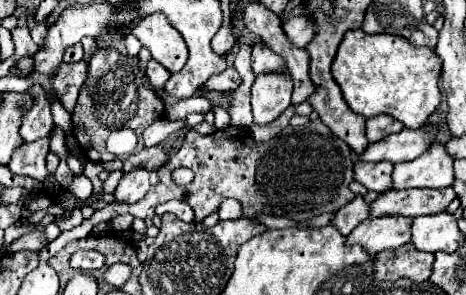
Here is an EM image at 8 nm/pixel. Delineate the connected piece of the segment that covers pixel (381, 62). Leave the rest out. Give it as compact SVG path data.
M362 28L348 30L344 40L338 46L336 58L332 62L332 76L342 88L346 104L364 118L372 118L376 114L388 114L400 122L404 122L406 128L420 128L428 116L438 108L440 104L440 90L438 90L438 78L442 70L440 58L430 48L416 50L414 44L406 42L406 38L390 36L390 34L366 34Z

